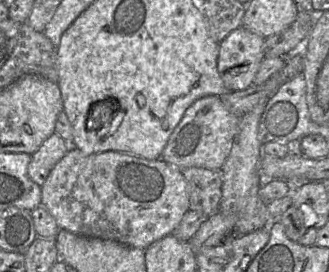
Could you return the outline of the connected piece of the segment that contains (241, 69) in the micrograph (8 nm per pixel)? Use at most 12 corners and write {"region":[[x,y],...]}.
{"region":[[241,26],[219,45],[230,91],[247,89],[265,59],[265,38]]}

